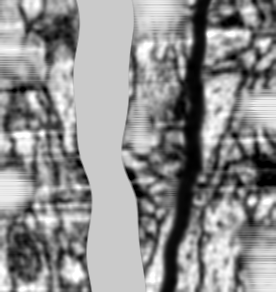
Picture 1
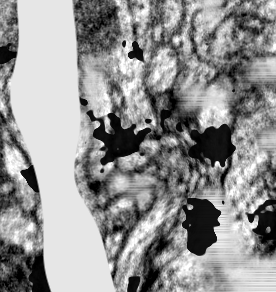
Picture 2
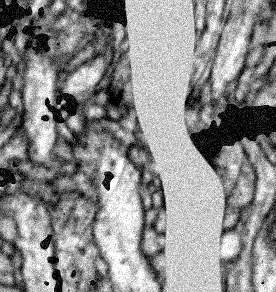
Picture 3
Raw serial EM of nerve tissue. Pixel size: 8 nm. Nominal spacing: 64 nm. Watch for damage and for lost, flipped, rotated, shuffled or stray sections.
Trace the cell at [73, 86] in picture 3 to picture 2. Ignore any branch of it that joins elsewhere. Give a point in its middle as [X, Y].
[161, 70]

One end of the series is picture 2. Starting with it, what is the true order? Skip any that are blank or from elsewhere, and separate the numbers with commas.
2, 1, 3

